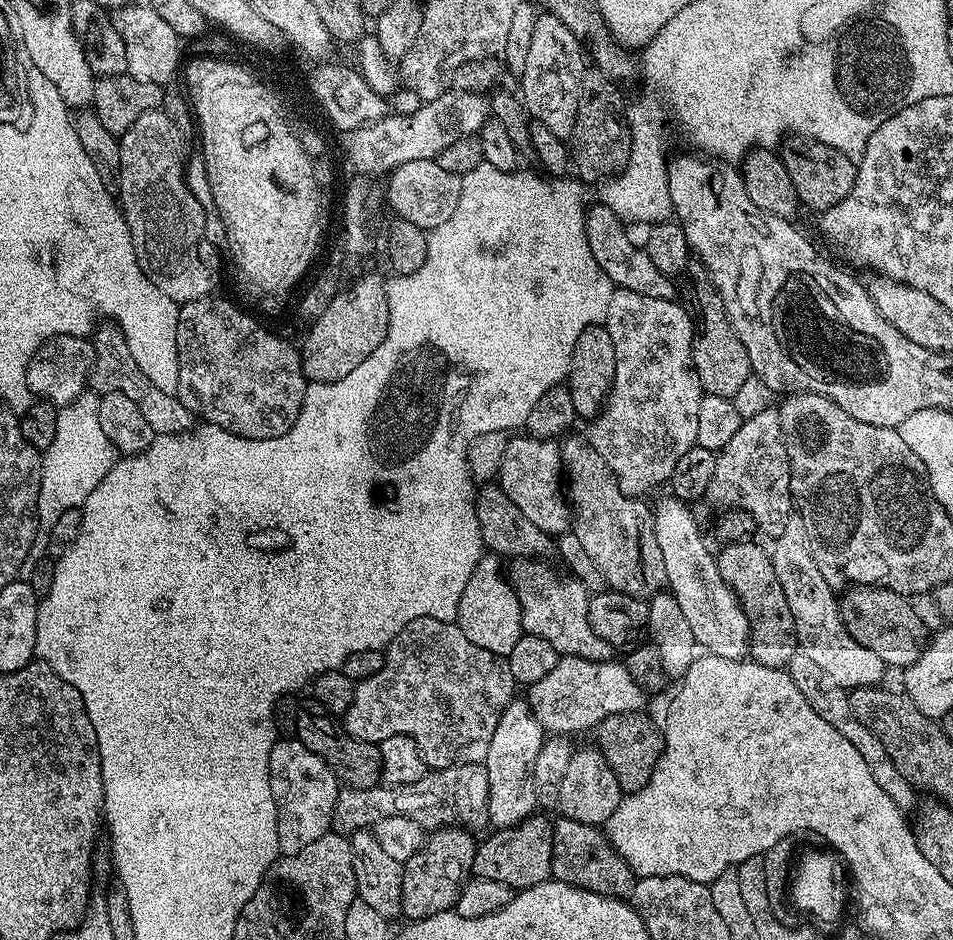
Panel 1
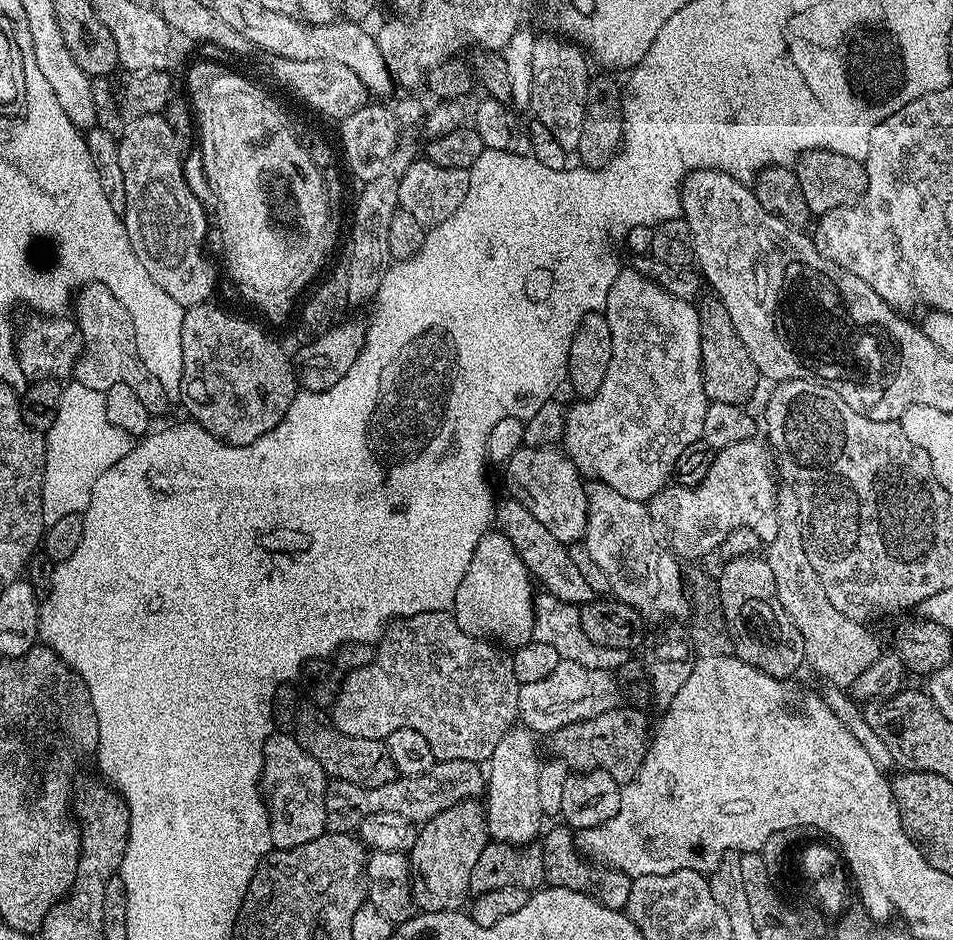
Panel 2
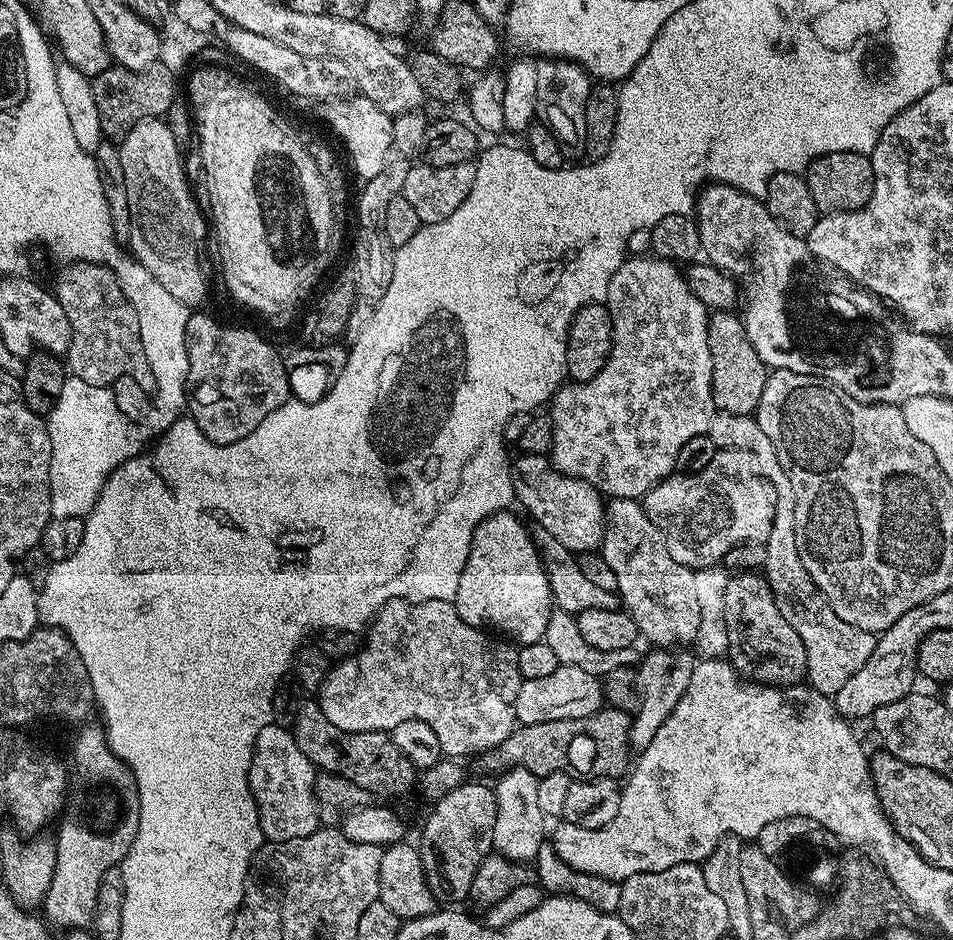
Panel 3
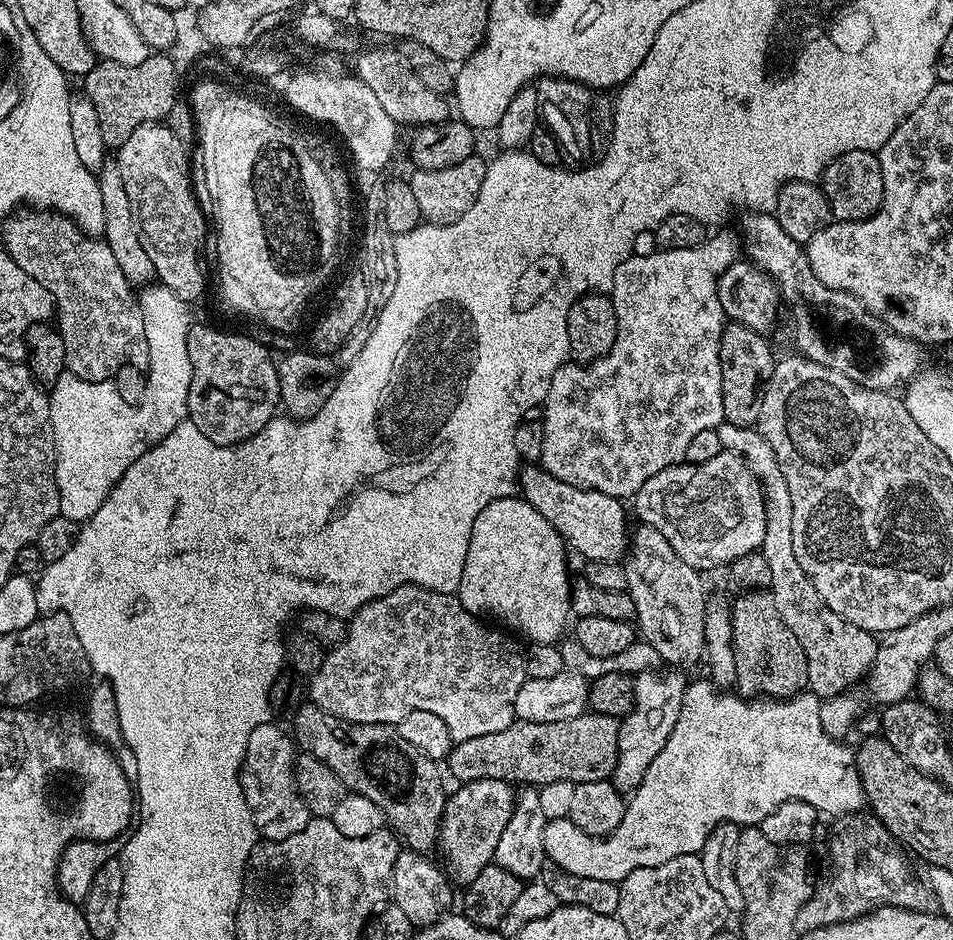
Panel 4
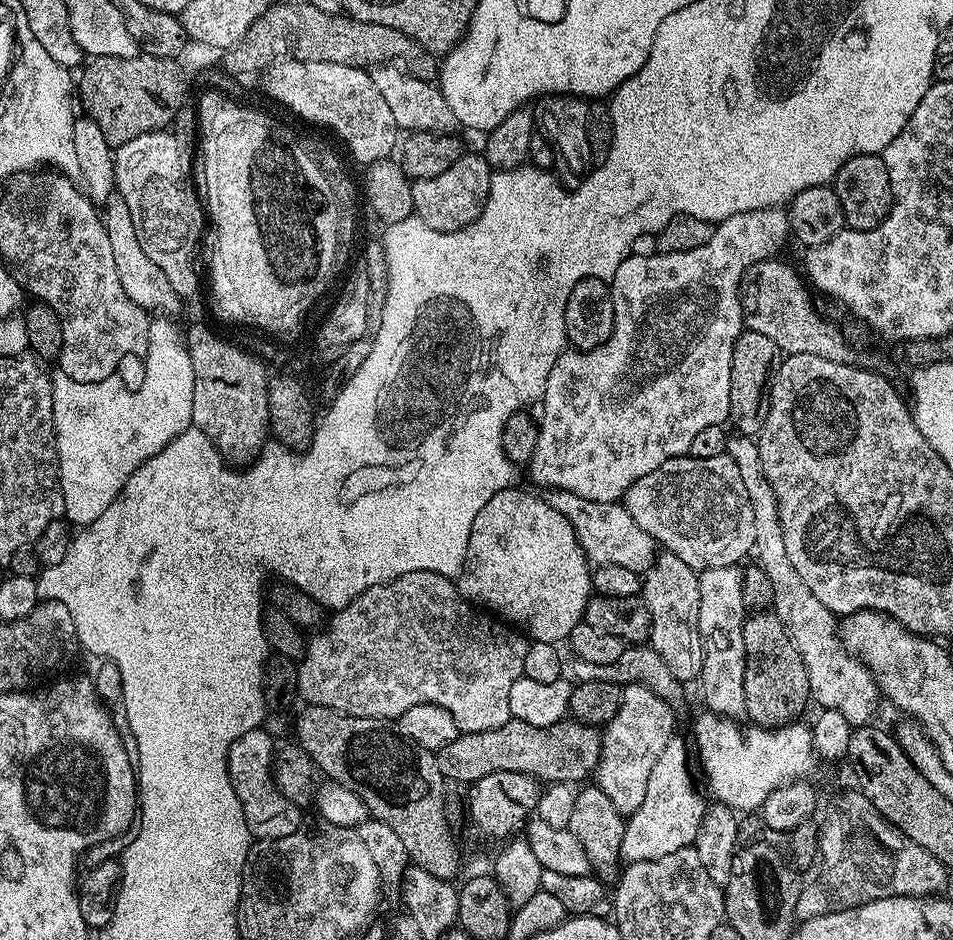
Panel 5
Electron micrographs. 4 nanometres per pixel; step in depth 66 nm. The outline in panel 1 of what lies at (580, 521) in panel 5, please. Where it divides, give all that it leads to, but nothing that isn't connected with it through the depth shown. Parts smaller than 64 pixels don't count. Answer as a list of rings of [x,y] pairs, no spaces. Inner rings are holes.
[[[513,435],[506,446],[498,475],[500,489],[538,526],[538,530],[556,538],[569,531],[570,501],[562,483],[562,461],[560,444],[556,440],[543,440],[537,436]]]

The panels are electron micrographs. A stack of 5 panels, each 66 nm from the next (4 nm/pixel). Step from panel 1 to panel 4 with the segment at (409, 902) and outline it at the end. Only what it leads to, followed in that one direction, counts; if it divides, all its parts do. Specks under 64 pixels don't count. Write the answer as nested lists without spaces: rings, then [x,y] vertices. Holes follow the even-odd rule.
[[[482,778],[461,783],[456,793],[444,802],[440,819],[439,851],[444,851],[443,867],[457,885],[466,886],[482,874],[482,870],[496,858],[498,838],[512,817],[514,788],[507,780]],[[513,788],[513,792],[512,792]],[[456,880],[457,881],[456,881]]]

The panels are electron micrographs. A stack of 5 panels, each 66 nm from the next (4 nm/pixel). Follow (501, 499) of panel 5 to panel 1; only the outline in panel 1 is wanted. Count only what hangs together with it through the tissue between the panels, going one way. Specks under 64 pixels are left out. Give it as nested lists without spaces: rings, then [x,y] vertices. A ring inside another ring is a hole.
[[[495,554],[481,555],[478,566],[474,566],[474,574],[470,574],[470,582],[466,582],[466,590],[462,590],[454,623],[460,627],[462,634],[466,634],[466,638],[470,638],[470,642],[474,642],[474,646],[482,646],[482,650],[490,650],[490,654],[507,658],[510,650],[514,650],[514,645],[518,643],[518,638],[525,635],[525,630],[522,626],[522,610],[515,590],[512,589],[511,583],[500,584],[500,576],[502,580],[500,564],[502,564],[501,557]]]

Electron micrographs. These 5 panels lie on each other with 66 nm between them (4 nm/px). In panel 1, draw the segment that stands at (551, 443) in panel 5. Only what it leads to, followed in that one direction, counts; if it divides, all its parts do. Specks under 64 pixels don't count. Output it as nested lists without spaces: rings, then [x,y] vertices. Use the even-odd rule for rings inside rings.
[[[617,287],[610,298],[606,327],[614,342],[616,369],[608,401],[599,416],[591,421],[590,442],[594,450],[602,454],[606,466],[610,466],[626,495],[644,498],[651,488],[667,485],[674,474],[674,466],[678,466],[678,458],[682,458],[686,450],[697,447],[698,406],[702,389],[692,365],[694,320],[683,303],[650,298],[634,290]]]

